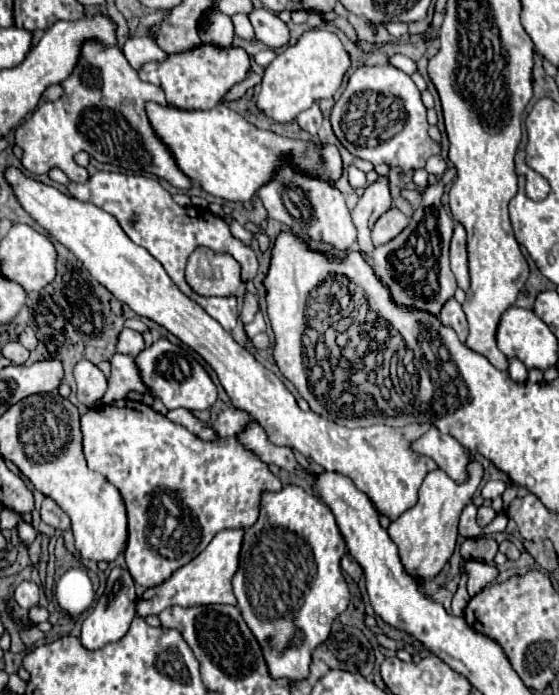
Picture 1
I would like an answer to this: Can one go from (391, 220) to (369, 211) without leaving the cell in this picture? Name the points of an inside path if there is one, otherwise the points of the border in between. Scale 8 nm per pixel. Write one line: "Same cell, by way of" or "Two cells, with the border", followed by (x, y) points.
Two cells, with the border (375, 248), (371, 240), (372, 229), (374, 228), (376, 221), (378, 221), (378, 219), (384, 213), (386, 213), (386, 211), (389, 211), (391, 209)

